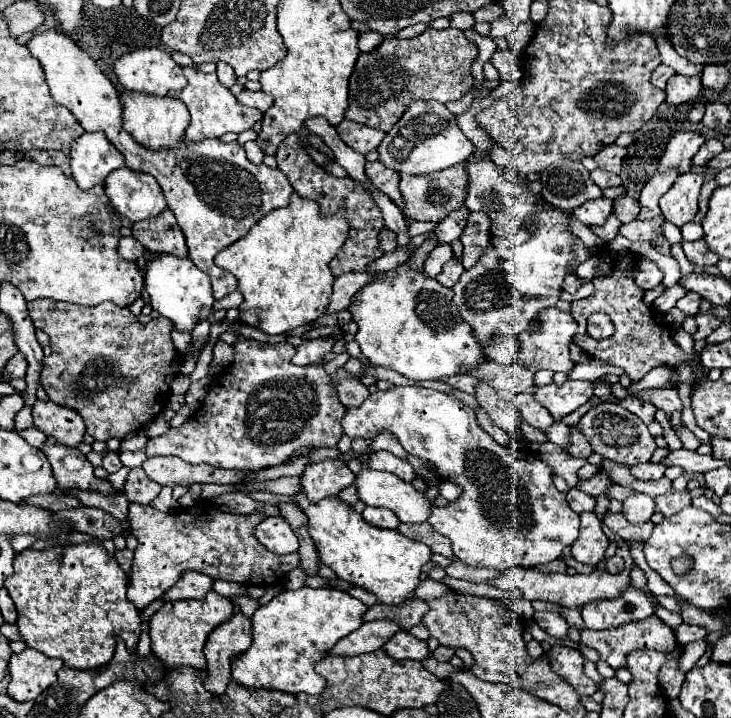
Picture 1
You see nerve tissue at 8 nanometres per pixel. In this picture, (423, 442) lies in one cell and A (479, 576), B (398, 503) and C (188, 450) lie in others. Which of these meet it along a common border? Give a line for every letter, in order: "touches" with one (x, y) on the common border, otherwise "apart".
A: touches (474, 566)
B: touches (430, 513)
C: touches (341, 421)

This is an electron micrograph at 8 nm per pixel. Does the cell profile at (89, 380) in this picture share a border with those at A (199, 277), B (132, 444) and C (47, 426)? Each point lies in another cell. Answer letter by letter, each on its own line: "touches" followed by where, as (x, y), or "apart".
A: touches (168, 318)
B: touches (131, 432)
C: touches (65, 406)

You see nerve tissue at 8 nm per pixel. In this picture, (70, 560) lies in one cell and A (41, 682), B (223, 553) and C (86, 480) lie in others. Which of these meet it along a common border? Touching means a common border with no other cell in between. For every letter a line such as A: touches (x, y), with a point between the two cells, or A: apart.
A: touches (47, 654)
B: touches (128, 598)
C: apart

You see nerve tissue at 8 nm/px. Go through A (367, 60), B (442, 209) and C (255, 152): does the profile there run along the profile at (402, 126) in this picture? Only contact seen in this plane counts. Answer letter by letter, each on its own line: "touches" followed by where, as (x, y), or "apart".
A: touches (410, 104)
B: touches (434, 171)
C: apart

